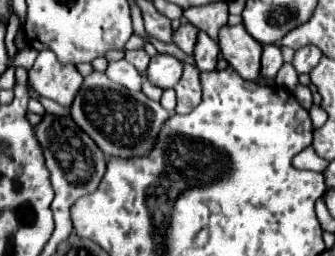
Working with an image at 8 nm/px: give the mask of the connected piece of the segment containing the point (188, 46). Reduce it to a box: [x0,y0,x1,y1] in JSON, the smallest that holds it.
[174,23,198,55]

